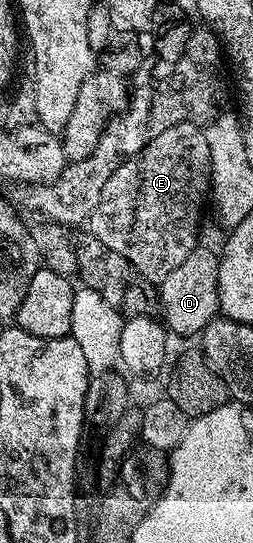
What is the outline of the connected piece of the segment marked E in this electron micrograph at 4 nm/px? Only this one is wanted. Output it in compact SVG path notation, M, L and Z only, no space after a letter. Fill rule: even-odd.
M182 122L165 128L157 136L153 136L141 148L141 152L126 158L105 180L105 188L101 188L101 200L89 219L90 233L105 248L113 248L141 272L141 276L152 284L158 284L193 252L199 238L199 213L203 210L211 188L211 157L209 156L209 140L205 140L203 126L193 122Z

